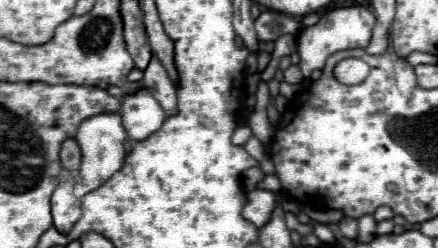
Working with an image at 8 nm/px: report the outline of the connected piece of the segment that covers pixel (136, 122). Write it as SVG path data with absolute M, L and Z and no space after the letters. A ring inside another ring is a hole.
M141 89L139 93L127 95L123 99L121 117L123 117L125 129L131 137L129 143L147 139L165 121L165 113L163 113L161 105L155 101L155 97L147 89Z

